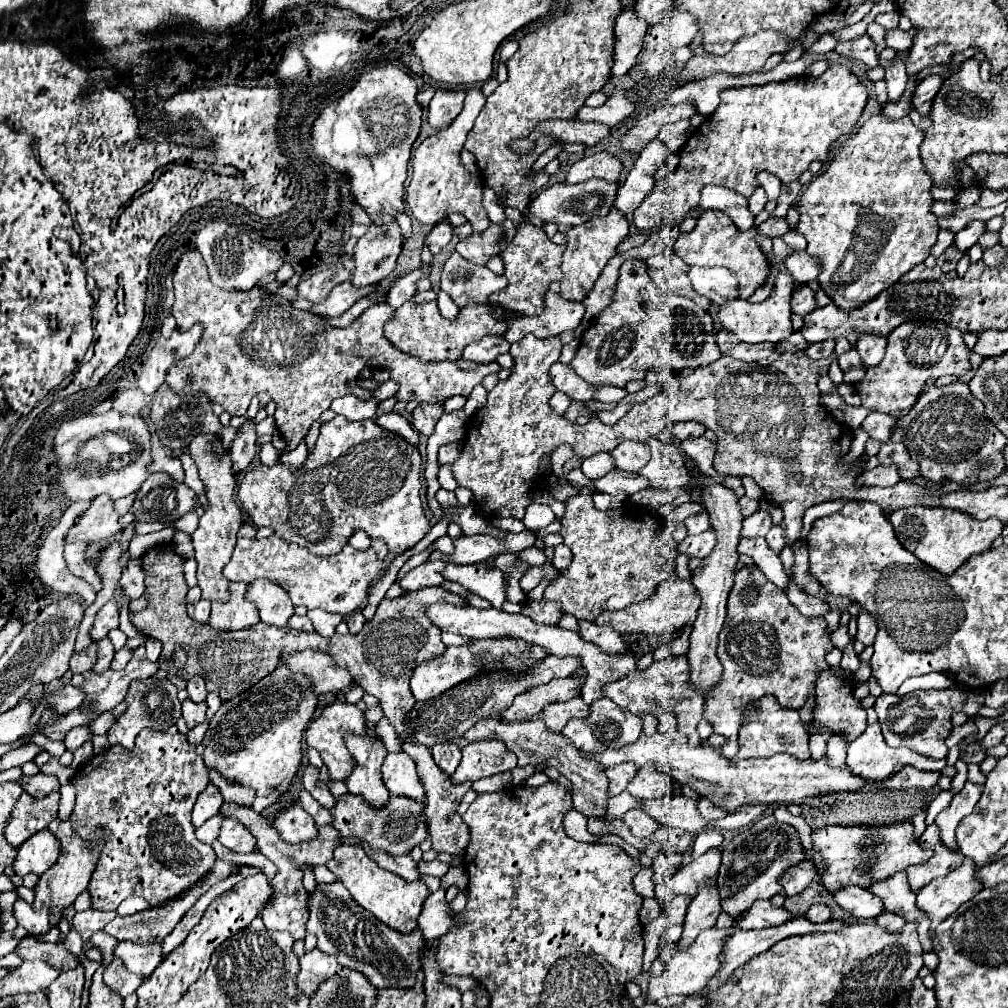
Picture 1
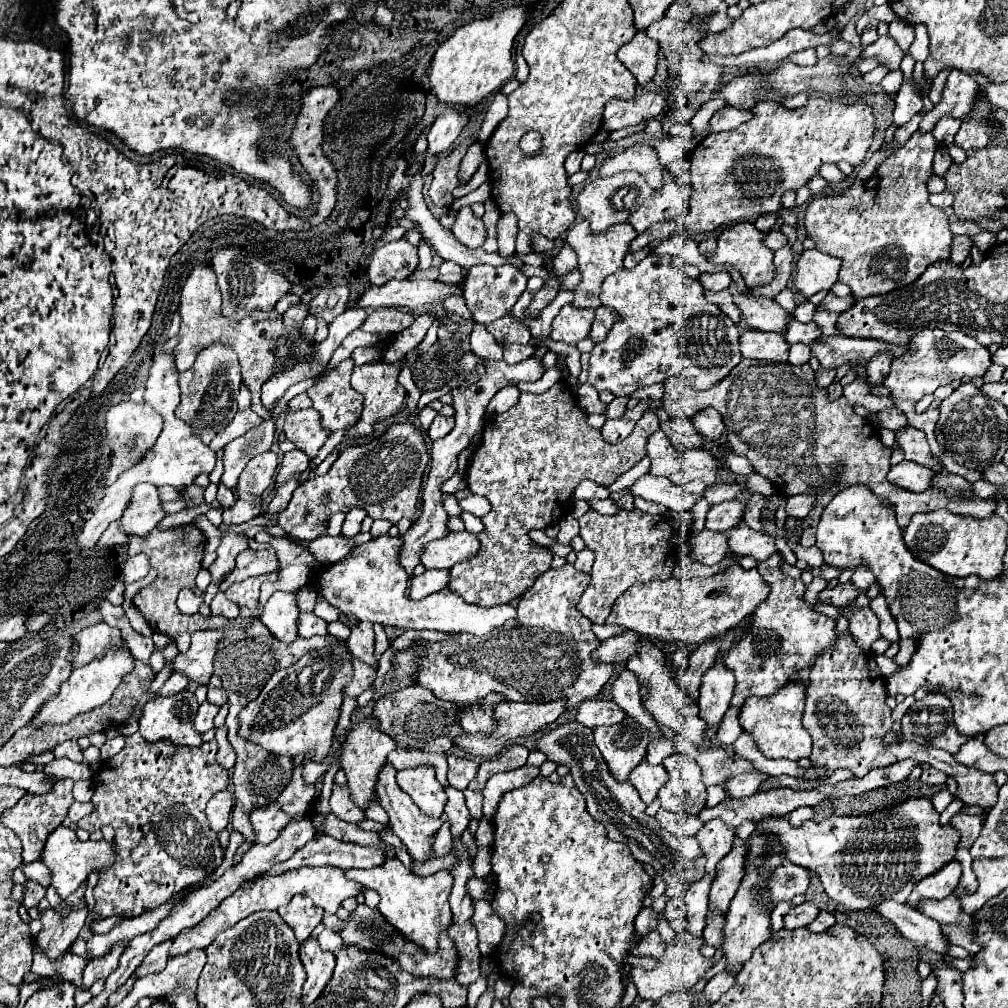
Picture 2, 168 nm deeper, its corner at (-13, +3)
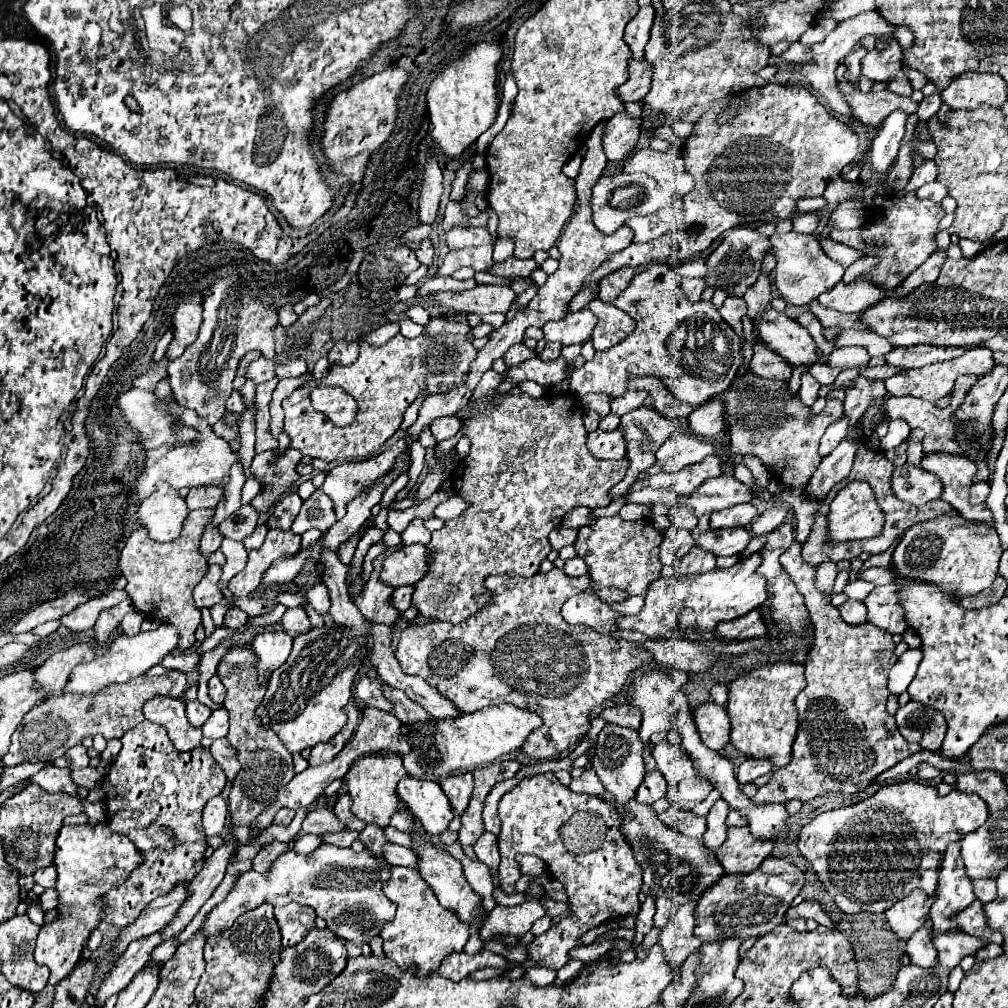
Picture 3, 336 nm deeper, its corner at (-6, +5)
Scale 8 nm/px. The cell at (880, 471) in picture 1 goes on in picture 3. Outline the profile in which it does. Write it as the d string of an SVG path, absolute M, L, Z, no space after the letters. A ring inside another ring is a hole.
M905 463L893 469L891 491L895 493L895 497L903 501L909 501L913 505L923 505L927 501L939 499L941 481L935 473L929 473L921 467Z

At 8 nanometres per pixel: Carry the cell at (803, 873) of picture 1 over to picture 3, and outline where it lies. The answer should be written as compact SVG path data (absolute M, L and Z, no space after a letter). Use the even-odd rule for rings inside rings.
M767 857L761 867L745 875L725 875L721 881L707 889L695 909L695 935L705 941L719 941L725 937L755 937L773 931L785 921L785 913L791 901L799 895L803 887L803 871L785 859Z

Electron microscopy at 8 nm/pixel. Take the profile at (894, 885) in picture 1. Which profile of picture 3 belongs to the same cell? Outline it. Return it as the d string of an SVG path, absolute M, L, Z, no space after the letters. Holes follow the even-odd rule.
M977 899L967 909L957 913L957 917L953 917L953 921L957 921L957 929L961 929L963 933L973 935L973 937L981 937L987 943L1001 943L1003 941L1001 933L991 931L987 927L985 913L981 909L981 901L977 901Z

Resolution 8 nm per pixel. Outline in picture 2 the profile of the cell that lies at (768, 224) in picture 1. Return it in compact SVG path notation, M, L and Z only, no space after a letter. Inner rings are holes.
M770 231L770 233L764 235L764 245L768 249L772 249L772 251L782 249L786 243L788 243L788 239L786 239L786 235L782 231Z

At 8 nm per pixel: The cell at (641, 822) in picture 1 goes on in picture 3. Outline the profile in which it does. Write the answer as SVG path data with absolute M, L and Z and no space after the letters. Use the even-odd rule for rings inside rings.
M669 807L667 811L659 813L659 819L663 823L667 823L670 829L677 829L679 833L683 833L687 837L701 839L703 833L705 833L705 817L699 817L693 811L683 811L683 809Z

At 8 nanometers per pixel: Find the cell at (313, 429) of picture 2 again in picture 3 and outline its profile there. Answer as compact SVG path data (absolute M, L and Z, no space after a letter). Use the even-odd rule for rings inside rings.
M433 317L427 325L425 335L419 335L415 339L395 335L389 343L381 347L371 347L369 343L361 341L359 343L361 351L353 365L331 367L325 381L309 381L307 385L295 389L283 401L285 411L283 431L291 439L289 447L299 449L301 455L309 455L311 459L323 459L327 463L369 457L399 429L405 409L417 399L417 395L423 389L427 389L429 395L445 393L467 379L469 365L477 355L477 349L471 345L473 337L469 337L467 331L469 331L467 319L453 323L441 317ZM317 385L337 385L345 389L351 397L355 397L359 405L355 423L347 427L325 425L325 415L315 411L309 401L309 391Z

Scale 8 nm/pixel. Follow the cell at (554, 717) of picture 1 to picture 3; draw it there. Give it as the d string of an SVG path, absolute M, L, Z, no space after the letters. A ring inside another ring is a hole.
M627 703L607 707L605 711L601 711L599 717L603 717L607 723L617 723L617 725L631 727L631 729L639 729L639 725L641 725L641 711Z

